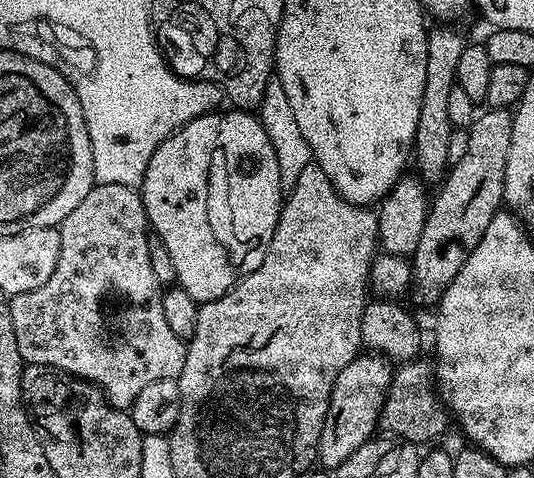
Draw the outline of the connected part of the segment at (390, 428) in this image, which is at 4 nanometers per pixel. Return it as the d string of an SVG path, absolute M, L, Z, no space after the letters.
M422 359L406 361L396 366L394 375L389 381L389 390L385 396L385 404L381 406L380 428L386 434L403 441L422 443L421 441L433 441L436 437L441 437L445 433L445 428L451 425L451 417L445 408L444 401L441 400L435 384L435 373L429 365Z

